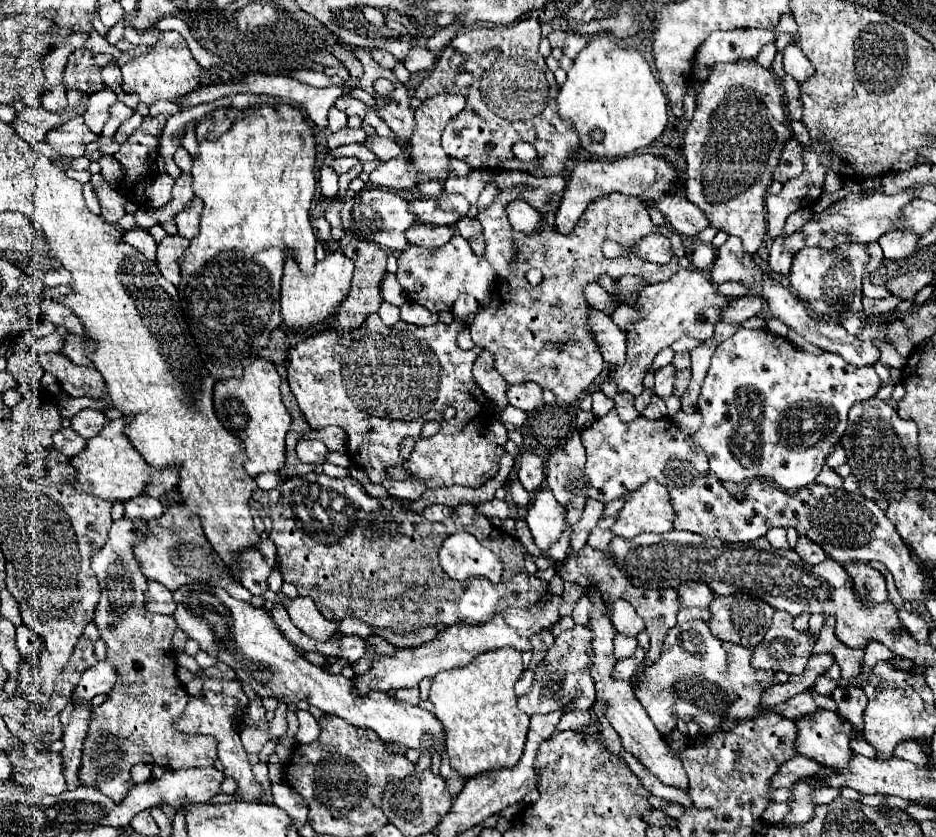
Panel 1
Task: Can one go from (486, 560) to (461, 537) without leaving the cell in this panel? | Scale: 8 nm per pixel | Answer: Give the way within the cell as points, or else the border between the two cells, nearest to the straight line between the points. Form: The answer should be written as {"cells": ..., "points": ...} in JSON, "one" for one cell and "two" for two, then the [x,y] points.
{"cells":"one","points":[[473,547]]}

